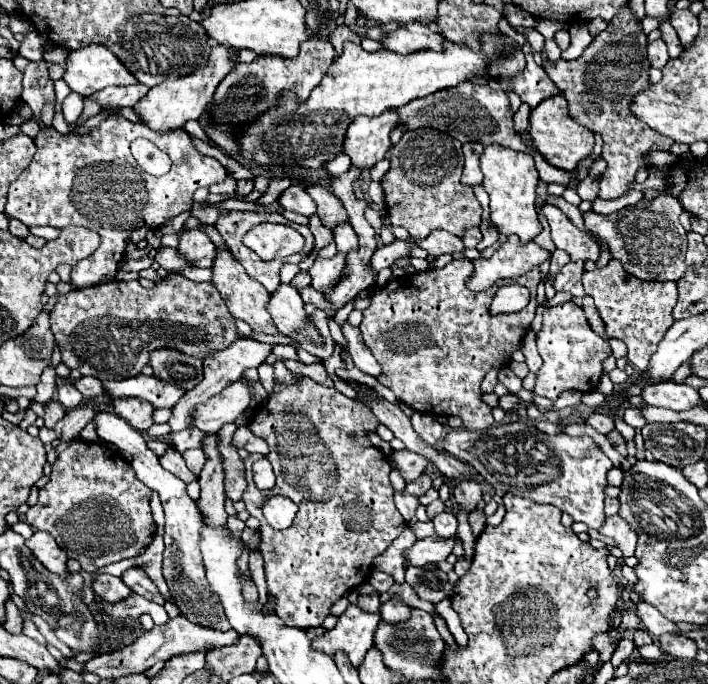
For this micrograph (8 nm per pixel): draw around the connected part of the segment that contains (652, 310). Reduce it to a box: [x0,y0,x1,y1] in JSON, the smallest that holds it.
[582,260,676,370]

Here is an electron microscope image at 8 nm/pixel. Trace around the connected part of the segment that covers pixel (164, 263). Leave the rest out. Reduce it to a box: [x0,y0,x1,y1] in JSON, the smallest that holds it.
[154,248,192,270]

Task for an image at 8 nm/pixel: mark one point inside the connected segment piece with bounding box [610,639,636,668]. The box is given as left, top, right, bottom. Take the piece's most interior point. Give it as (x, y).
(625, 647)

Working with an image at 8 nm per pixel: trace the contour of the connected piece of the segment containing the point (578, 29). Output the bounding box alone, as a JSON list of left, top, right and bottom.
[562,22,592,60]

